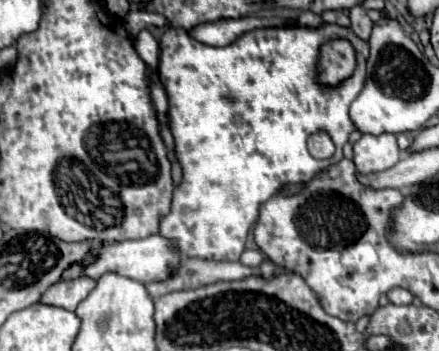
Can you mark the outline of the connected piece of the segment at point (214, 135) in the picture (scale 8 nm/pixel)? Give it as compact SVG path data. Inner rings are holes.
M290 25L248 31L226 47L204 45L192 39L186 29L166 29L160 39L160 49L158 71L168 93L170 129L184 173L180 187L174 191L172 209L160 223L160 235L168 237L184 257L238 261L248 229L258 219L258 209L264 201L276 195L284 185L308 183L322 169L342 161L342 147L354 131L348 107L366 83L368 43L358 39L352 29L338 25L324 25L320 29ZM332 39L348 39L356 49L354 73L336 87L318 83L316 71L320 47ZM320 131L328 133L336 145L334 157L324 161L314 159L306 147L306 139Z

